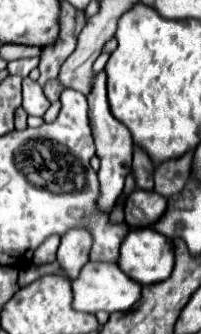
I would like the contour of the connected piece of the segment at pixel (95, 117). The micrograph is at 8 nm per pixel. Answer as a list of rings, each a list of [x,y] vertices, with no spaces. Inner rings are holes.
[[[104,70],[96,74],[94,78],[94,88],[88,96],[88,106],[90,106],[90,126],[92,126],[92,134],[96,140],[96,156],[100,158],[102,166],[98,170],[98,180],[100,180],[100,198],[96,200],[96,208],[98,212],[110,214],[116,198],[120,196],[122,188],[124,188],[124,180],[132,168],[132,152],[134,152],[134,144],[132,144],[132,136],[128,132],[128,128],[114,120],[110,106],[108,106],[108,98],[106,98],[106,74]]]

